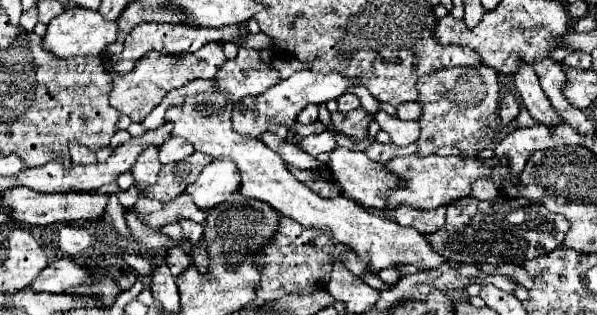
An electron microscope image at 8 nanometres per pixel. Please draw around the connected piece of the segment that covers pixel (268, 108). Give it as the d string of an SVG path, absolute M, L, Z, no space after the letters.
M300 70L300 72L292 74L288 80L280 80L278 84L270 86L270 90L262 92L260 96L242 98L240 102L236 102L234 110L232 110L232 122L242 122L242 126L236 126L238 132L258 138L262 132L268 130L270 124L284 124L290 128L292 122L296 120L298 112L306 104L320 104L320 102L334 100L334 98L342 96L348 88L358 86L358 84L360 84L358 78L346 78L340 72L320 74L320 72L312 72L312 70Z

